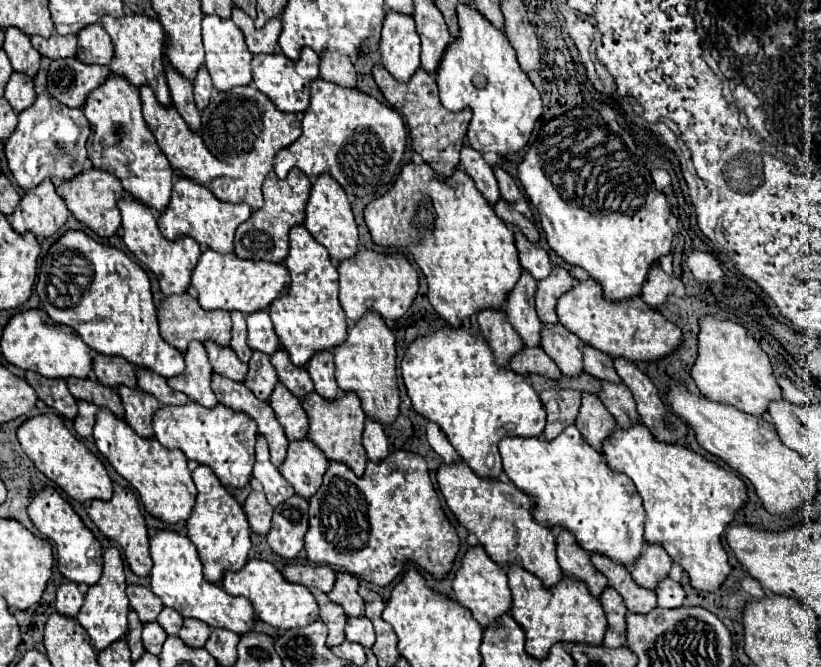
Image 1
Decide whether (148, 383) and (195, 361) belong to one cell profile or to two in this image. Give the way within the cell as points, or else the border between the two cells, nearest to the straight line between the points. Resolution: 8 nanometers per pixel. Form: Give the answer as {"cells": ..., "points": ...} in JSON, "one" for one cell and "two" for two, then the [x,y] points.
{"cells":"two","points":[[167,380],[168,385],[172,389],[174,389],[174,391],[185,393],[190,398],[190,402]]}

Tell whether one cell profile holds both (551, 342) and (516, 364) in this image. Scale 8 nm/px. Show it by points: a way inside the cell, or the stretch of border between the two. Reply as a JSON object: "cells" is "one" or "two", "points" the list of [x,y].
{"cells":"two","points":[[541,347],[546,352],[546,355],[558,366],[562,376]]}

